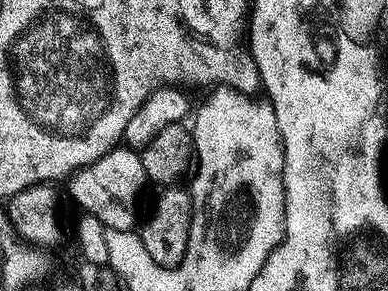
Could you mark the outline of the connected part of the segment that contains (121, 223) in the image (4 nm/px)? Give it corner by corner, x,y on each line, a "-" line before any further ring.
114,146
98,160
74,170
69,181
69,195
81,206
82,212
93,214
105,228
134,230
138,219
133,206
137,203
137,190
143,182
141,155
137,151
135,153
125,147

